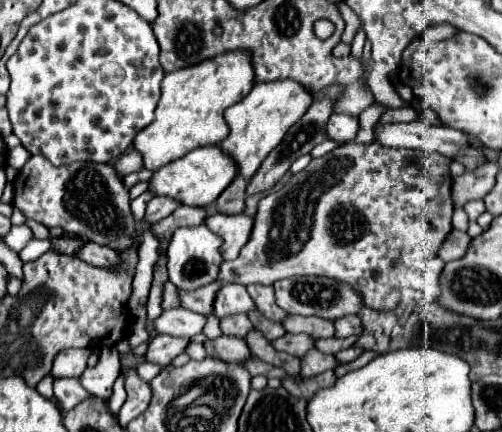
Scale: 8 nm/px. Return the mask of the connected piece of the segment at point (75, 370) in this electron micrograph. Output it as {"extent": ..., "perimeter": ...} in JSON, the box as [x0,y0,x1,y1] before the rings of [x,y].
{"extent":[52,348,92,378],"perimeter":[[[68,348],[68,350],[60,350],[60,354],[56,354],[54,358],[54,364],[52,364],[52,376],[54,378],[78,378],[84,368],[86,368],[86,360],[88,360],[88,354],[92,350],[80,350],[80,348]]]}

